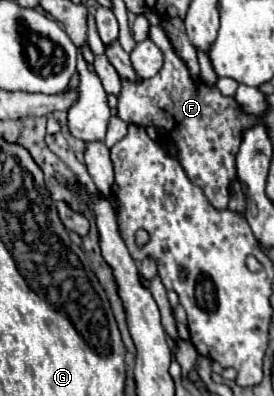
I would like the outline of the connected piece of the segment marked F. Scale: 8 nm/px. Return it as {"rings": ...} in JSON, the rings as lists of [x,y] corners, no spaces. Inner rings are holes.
{"rings":[[[159,25],[151,27],[149,39],[153,39],[153,43],[163,51],[163,67],[151,79],[137,83],[121,79],[121,93],[117,95],[117,117],[143,127],[157,125],[159,141],[171,141],[175,147],[175,157],[187,177],[197,187],[201,187],[203,195],[215,209],[227,209],[229,187],[231,181],[237,179],[235,155],[239,151],[243,131],[257,125],[257,117],[241,111],[237,101],[233,97],[221,95],[215,85],[191,79],[187,65],[173,51],[165,31]]]}

